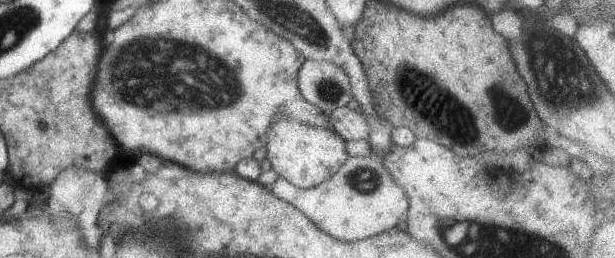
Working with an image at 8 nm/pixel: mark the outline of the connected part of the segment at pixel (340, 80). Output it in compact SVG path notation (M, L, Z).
M305 59L296 79L306 101L328 115L353 97L348 74L328 61Z

